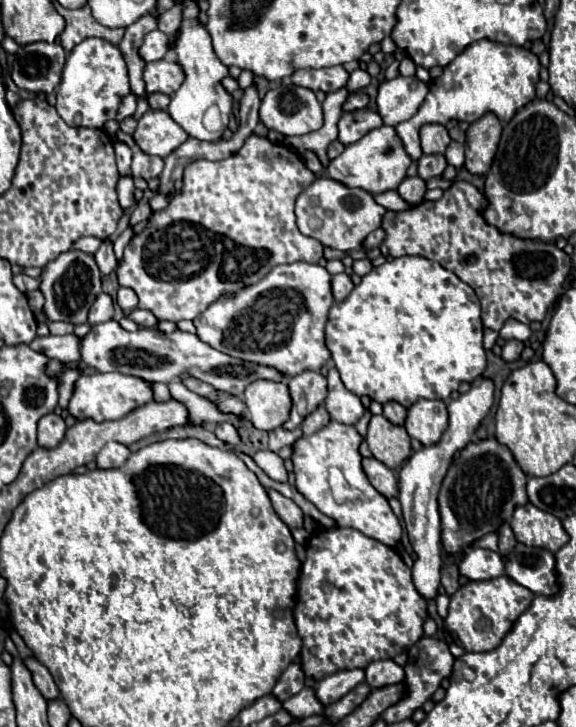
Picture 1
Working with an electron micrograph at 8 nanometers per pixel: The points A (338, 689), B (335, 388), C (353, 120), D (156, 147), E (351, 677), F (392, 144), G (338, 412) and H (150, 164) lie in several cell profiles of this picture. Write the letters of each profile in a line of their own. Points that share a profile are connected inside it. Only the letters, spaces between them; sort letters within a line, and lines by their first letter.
A E
B G
C
D
F
H

